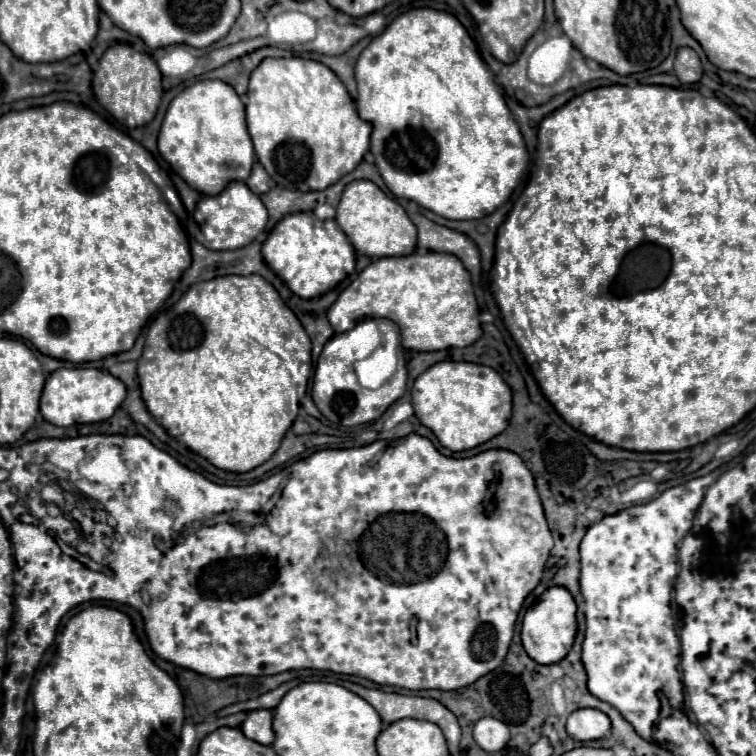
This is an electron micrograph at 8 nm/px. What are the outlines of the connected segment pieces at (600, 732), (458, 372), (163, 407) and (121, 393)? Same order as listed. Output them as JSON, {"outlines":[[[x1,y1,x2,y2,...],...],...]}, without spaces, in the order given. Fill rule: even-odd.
{"outlines":[[[596,708,574,710,566,720,566,732,578,742,604,738,610,734,610,728,610,718]],[[438,362,416,378,412,386,412,406,418,420,436,434,444,448,462,452,506,430,512,414,512,392,502,376,488,366,472,362]],[[256,274,254,276,218,276,208,282,192,284,190,290,172,306,170,320,168,320,168,312,162,312,162,314,158,314,158,318,152,320,148,334,146,334,144,354,137,361,137,377,140,380,141,395,146,402,146,408,164,426,164,430,170,436,182,440,190,450,204,456,212,466,240,474,240,472,250,472,256,466,264,464,278,450,282,436,295,421,299,411,300,397,305,396,313,372,311,349,311,340,306,334,306,330,302,328,300,320,282,302,282,298,278,296,278,292,274,290,274,286,270,282,266,282,262,276,256,276],[176,356,180,356,180,372,174,370,176,366,174,366,172,358,176,358]],[[60,368,52,372,44,384,40,398,42,416,54,426,94,424,108,420,126,398,126,386,106,370,98,368]]]}

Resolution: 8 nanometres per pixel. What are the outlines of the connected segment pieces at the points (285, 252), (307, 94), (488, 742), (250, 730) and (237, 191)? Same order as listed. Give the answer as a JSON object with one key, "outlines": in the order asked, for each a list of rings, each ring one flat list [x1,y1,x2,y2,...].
{"outlines":[[[296,212,282,218,262,246,264,262,300,298,308,300,336,288,346,276,354,274,356,254,346,234,334,220,318,220,312,212]],[[266,58,254,70,248,86,246,122,258,162,278,186,300,192,326,190,342,176,350,174,362,162,372,132,372,126,358,118,356,106,340,78,328,66,304,58]],[[486,716,486,718,480,718,474,726,474,740,486,752,502,750,506,746,508,738,510,738,508,726,502,720]],[[252,710,248,712,246,720,242,722,240,730,246,734,246,738,270,746,274,742,274,730,272,730,272,712,270,710]],[[232,182,222,194,218,196,204,196,196,212,192,217,198,226,196,238,190,236,188,232,189,245,192,240,196,240,209,250,238,250,248,246,266,226,268,222,268,212,262,200,244,184,244,182]]]}

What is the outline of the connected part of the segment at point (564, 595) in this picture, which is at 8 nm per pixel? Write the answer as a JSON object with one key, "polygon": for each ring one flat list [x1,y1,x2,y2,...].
{"polygon":[[554,586,544,590,540,602,524,614,520,636,524,650,532,660,536,660,538,664,556,664,568,654,574,642,574,634,576,634,576,602,566,588]]}

